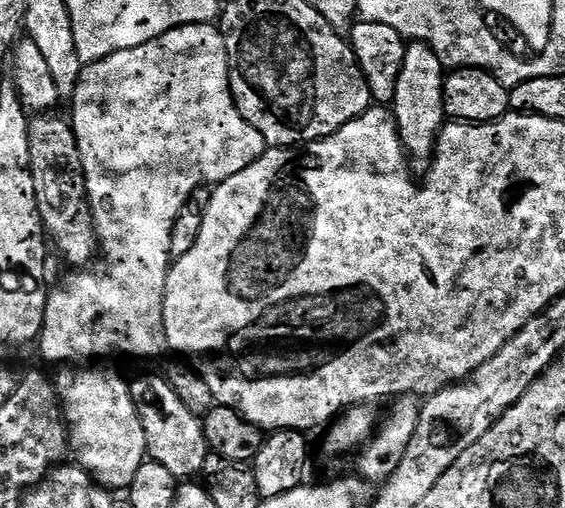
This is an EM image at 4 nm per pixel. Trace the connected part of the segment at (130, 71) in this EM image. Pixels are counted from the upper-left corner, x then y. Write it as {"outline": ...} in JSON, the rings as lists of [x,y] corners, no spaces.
{"outline":[[[215,23],[181,25],[177,29],[169,29],[169,33],[161,33],[161,37],[157,37],[145,45],[118,51],[101,61],[86,64],[79,74],[75,96],[70,99],[69,107],[71,107],[69,122],[75,133],[75,140],[79,142],[81,164],[84,166],[84,177],[87,182],[87,196],[91,203],[91,215],[92,221],[95,223],[98,250],[101,252],[99,259],[101,263],[96,262],[91,268],[72,272],[73,275],[48,294],[43,314],[43,332],[39,334],[37,348],[39,347],[40,353],[43,354],[44,361],[55,370],[55,375],[53,374],[55,391],[59,394],[59,401],[63,408],[70,450],[73,455],[79,458],[76,459],[78,466],[87,470],[92,479],[101,487],[127,489],[130,488],[133,477],[137,477],[137,469],[141,469],[141,465],[148,458],[147,442],[145,441],[145,429],[141,425],[141,417],[137,413],[135,402],[131,396],[130,382],[119,376],[119,371],[115,368],[115,358],[118,357],[120,351],[121,354],[132,355],[135,359],[155,359],[162,351],[168,350],[165,329],[161,325],[155,324],[155,327],[153,325],[153,302],[155,305],[163,302],[167,273],[171,270],[173,262],[171,257],[173,225],[193,192],[200,190],[204,185],[223,183],[229,177],[233,177],[233,173],[241,173],[241,169],[249,169],[249,165],[253,165],[253,161],[260,159],[263,152],[268,150],[268,145],[261,137],[261,133],[257,133],[257,129],[253,129],[253,125],[249,125],[245,121],[245,117],[241,117],[235,99],[231,96],[229,57],[225,49],[223,35]]]}

